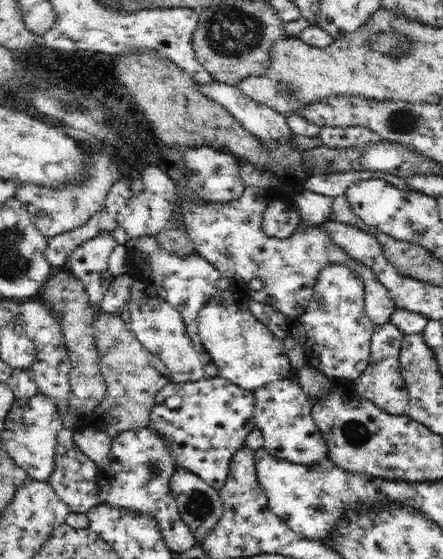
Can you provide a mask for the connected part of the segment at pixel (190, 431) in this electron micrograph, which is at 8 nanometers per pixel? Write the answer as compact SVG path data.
M219 376L201 378L197 382L182 385L168 385L157 392L147 427L157 431L169 443L170 454L176 467L182 467L197 474L208 486L220 491L229 477L231 458L239 448L245 447L247 434L256 428L253 420L254 398L254 391L242 389Z

